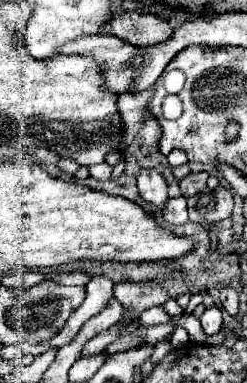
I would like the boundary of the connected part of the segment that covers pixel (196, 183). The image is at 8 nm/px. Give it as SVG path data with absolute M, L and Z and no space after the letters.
M200 171L200 173L190 173L186 175L182 181L180 181L180 191L184 197L190 197L198 191L202 191L206 187L206 179L208 179L208 173Z

